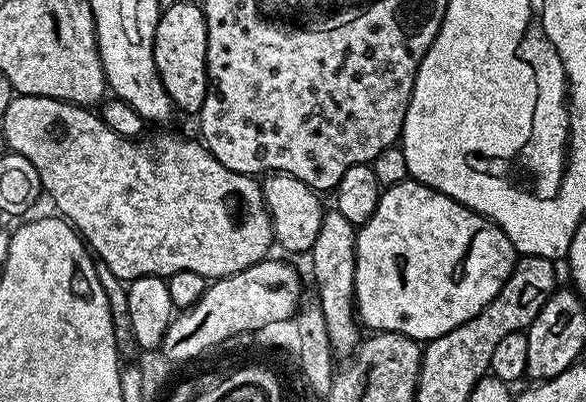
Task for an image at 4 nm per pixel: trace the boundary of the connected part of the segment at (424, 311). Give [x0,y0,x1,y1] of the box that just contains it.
[354,177,517,341]

